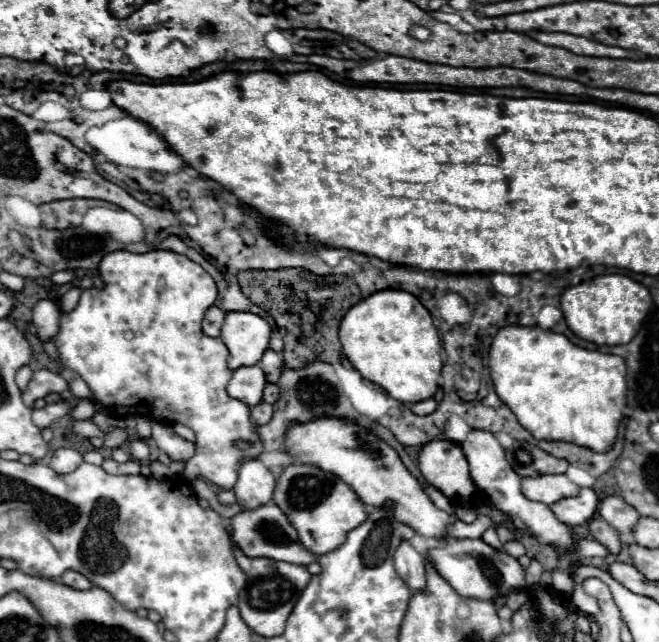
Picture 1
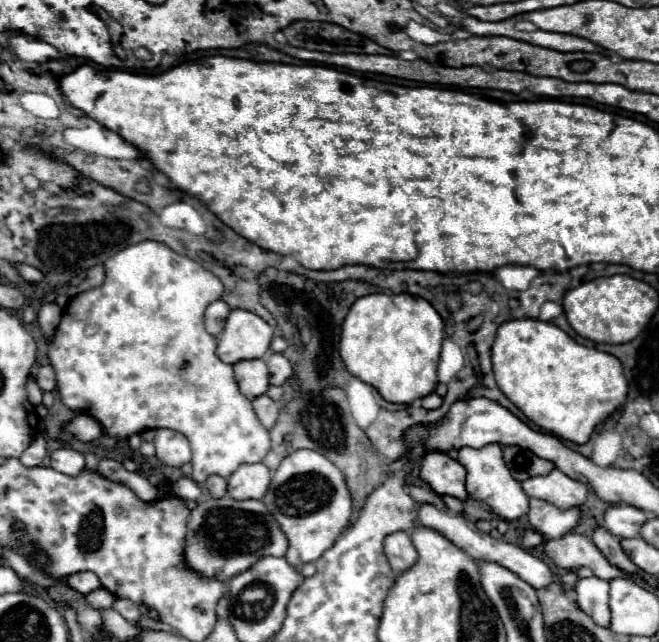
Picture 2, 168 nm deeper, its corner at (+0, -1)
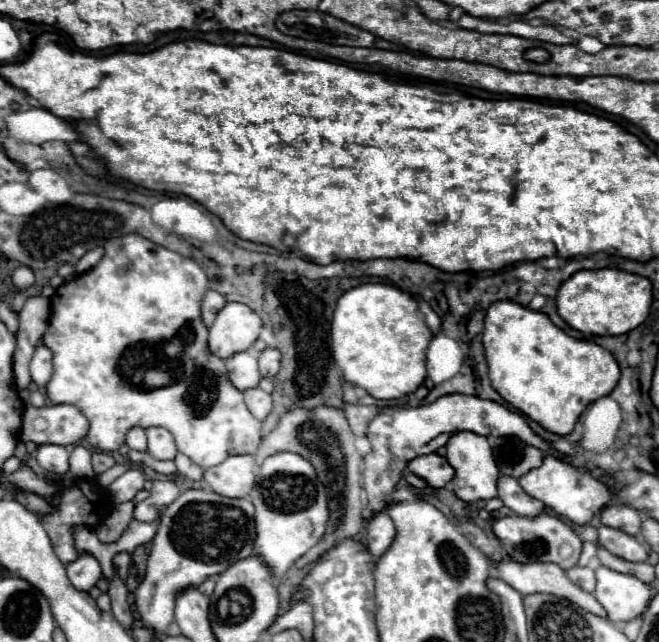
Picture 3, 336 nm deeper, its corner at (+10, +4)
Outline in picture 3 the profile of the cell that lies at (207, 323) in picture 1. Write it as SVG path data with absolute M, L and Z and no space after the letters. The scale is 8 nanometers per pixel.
M208 291L208 293L206 293L206 297L204 297L204 301L202 301L202 321L204 321L206 327L212 325L212 321L216 319L218 311L220 311L224 305L226 305L226 299L224 299L220 293L216 293L216 291Z

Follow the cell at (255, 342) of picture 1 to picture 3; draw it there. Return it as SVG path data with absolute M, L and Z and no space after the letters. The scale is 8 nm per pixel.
M226 303L212 323L210 351L220 359L228 359L234 353L246 351L254 345L262 329L262 319L244 303Z

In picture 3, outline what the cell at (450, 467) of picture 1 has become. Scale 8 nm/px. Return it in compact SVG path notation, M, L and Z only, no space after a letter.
M436 453L420 455L420 457L412 459L412 461L408 463L408 469L410 469L414 475L426 479L428 485L432 485L432 487L436 487L436 489L446 487L446 485L452 481L452 477L454 477L454 469L452 469L450 463L446 461L446 457L440 457L440 455L436 455Z

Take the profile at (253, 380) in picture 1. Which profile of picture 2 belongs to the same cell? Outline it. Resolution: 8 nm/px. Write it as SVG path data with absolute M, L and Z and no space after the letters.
M240 360L234 364L234 374L236 374L236 380L238 380L238 386L240 386L240 392L254 400L262 394L266 394L268 386L270 386L270 374L268 374L268 368L264 364L264 360Z

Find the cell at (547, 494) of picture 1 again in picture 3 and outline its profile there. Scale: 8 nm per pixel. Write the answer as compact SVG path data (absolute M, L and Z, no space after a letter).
M546 455L542 467L522 475L518 483L530 497L542 501L546 507L554 509L558 515L568 517L576 525L588 523L610 499L610 489L604 483L596 481L590 473L582 473L570 463L564 463L562 459L556 459L552 455Z

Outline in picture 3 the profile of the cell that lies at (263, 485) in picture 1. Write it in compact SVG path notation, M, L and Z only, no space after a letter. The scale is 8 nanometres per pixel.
M234 455L224 463L204 471L204 481L214 493L224 497L248 497L254 487L254 457Z

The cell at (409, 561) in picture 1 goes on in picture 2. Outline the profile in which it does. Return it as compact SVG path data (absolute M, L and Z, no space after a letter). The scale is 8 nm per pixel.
M402 530L386 536L384 554L396 572L404 572L404 568L408 568L412 560L416 560L416 548L412 548L412 540L408 532Z

